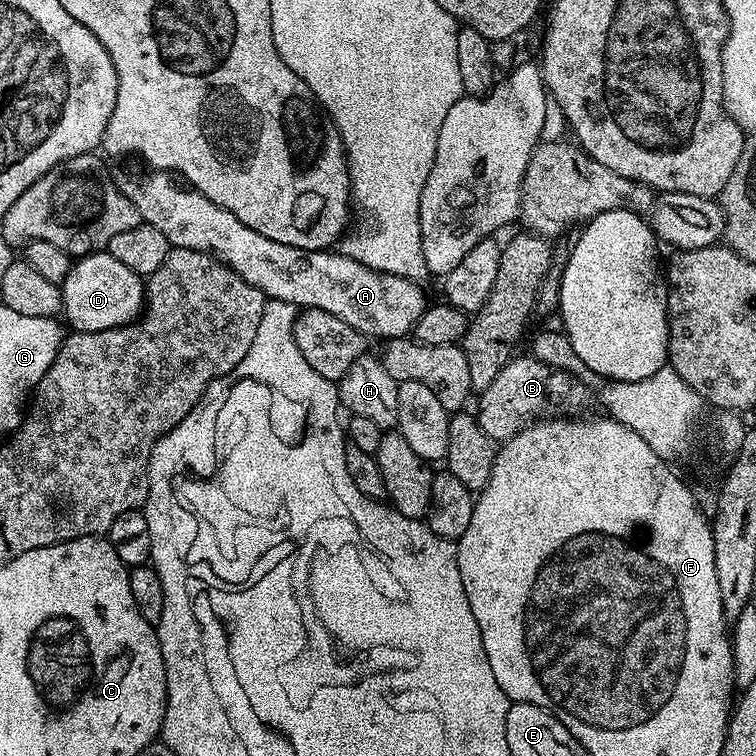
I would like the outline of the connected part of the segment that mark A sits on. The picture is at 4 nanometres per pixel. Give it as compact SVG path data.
M156 170L148 175L152 176L137 184L132 180L122 184L124 195L139 210L141 221L154 226L154 230L162 230L173 248L203 249L217 256L246 282L262 290L265 297L285 300L300 310L326 310L326 314L334 314L334 318L354 326L365 338L381 336L384 342L407 337L425 310L426 299L420 289L423 287L417 281L375 272L336 250L307 252L298 246L274 242L266 234L250 230L230 210L210 202L210 198L191 187L176 188L172 181L175 179L167 171Z

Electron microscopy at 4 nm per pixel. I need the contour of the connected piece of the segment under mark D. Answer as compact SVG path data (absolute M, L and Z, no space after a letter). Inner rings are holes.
M108 251L89 252L73 263L63 282L63 319L68 319L77 332L101 332L131 324L144 307L145 287L145 281L134 270L122 266Z

